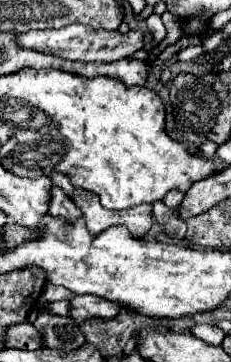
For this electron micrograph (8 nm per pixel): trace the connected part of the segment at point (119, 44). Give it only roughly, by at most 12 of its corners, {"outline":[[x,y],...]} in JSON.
{"outline":[[84,24],[16,34],[16,46],[74,62],[114,62],[144,46],[142,32]]}

